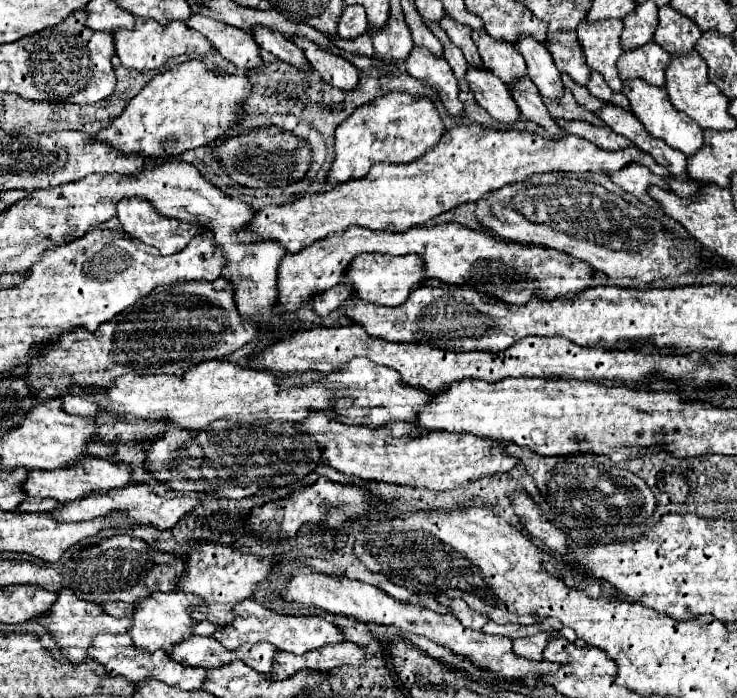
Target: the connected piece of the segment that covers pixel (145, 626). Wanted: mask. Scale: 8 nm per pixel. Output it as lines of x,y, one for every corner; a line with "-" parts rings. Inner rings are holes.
170,591
170,593
152,593
150,597
144,597
134,603
134,615
132,615
132,627
128,629
128,635
132,637
134,647
142,649
168,649
176,643
180,643
184,637
192,635
192,609
198,607
200,597
184,591

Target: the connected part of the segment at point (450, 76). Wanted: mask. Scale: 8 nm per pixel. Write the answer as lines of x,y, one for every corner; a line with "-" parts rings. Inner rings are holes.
416,47
410,51
408,61
406,61
406,71
420,79
422,83
436,87
438,89
438,97
444,103
444,107
448,109
450,115
460,115
462,113
462,103
458,99
458,83
456,77
450,69
450,65
440,59
434,57
426,47

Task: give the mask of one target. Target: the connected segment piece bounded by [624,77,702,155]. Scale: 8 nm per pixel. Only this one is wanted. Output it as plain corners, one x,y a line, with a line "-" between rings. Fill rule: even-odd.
636,77
636,79
626,79
624,81
624,95
630,101
632,113
642,121
642,125
646,127
646,131
652,137
658,137
658,139
666,141
670,147
682,151
684,155
692,155
700,149
700,145
702,145
702,127
696,125
696,121
688,119
682,111
674,109
674,105
670,105
670,99
668,99
664,87
654,87
648,81

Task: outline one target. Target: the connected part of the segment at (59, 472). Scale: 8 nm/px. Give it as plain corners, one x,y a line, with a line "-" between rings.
80,457
78,461
52,471
28,471
26,481
22,483
22,489
28,497
50,497
60,503
80,499
88,493
108,493
112,489
122,489
130,483
130,467
124,463
114,463
108,459
96,459
96,457

